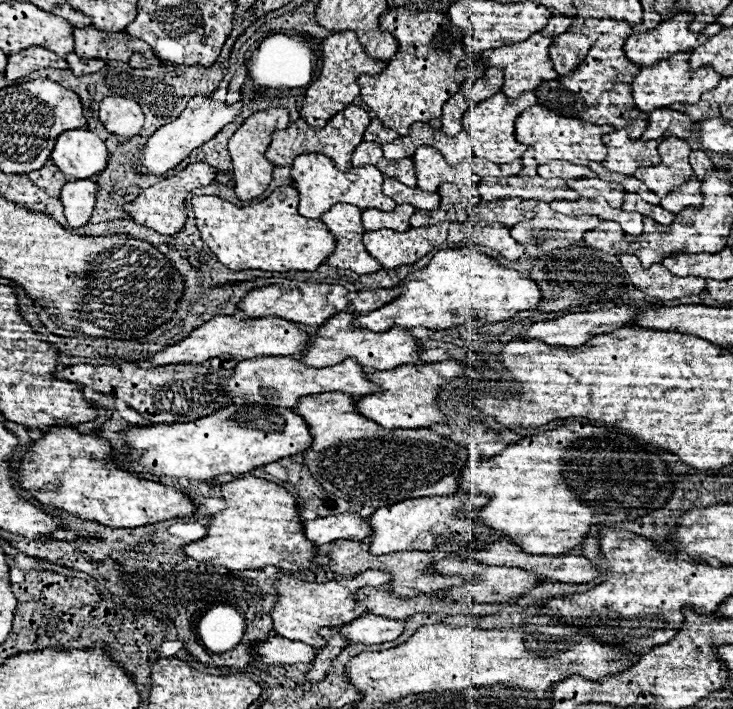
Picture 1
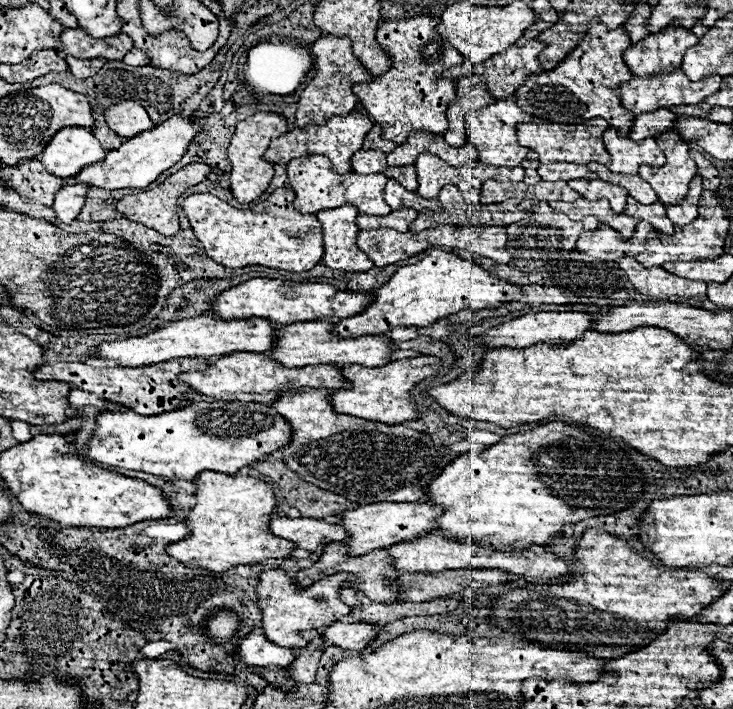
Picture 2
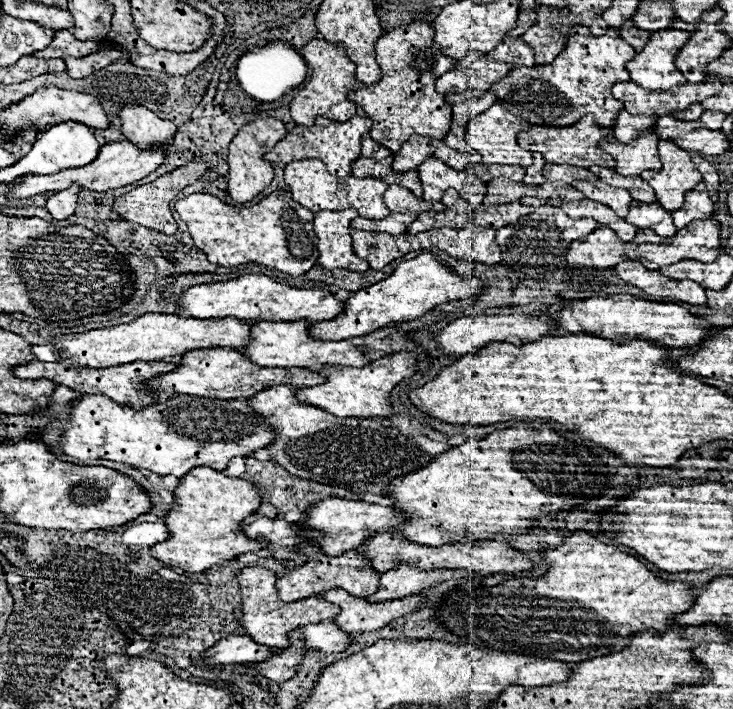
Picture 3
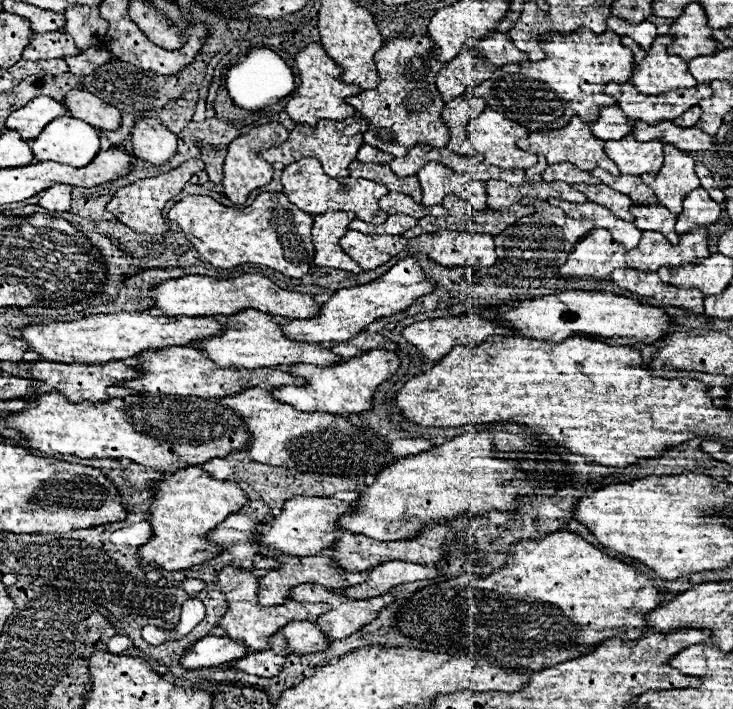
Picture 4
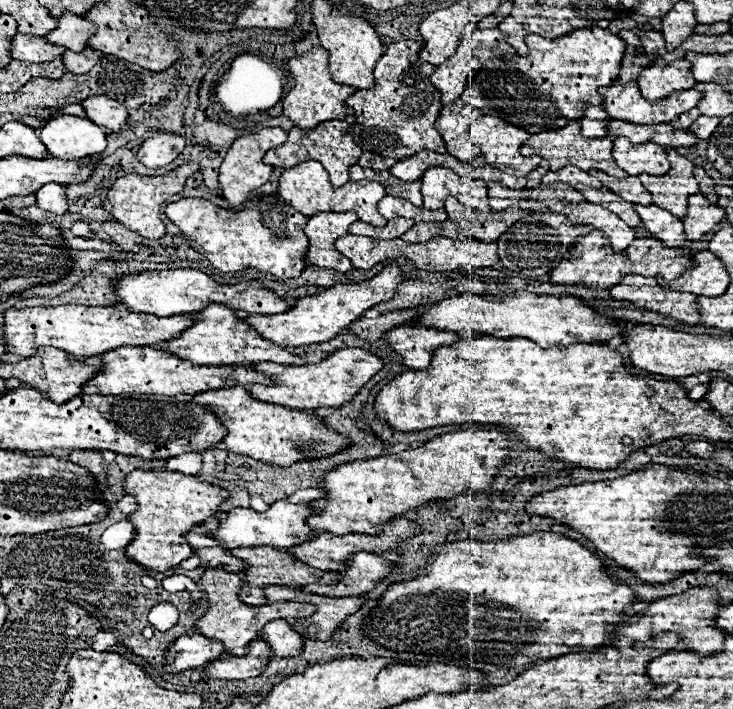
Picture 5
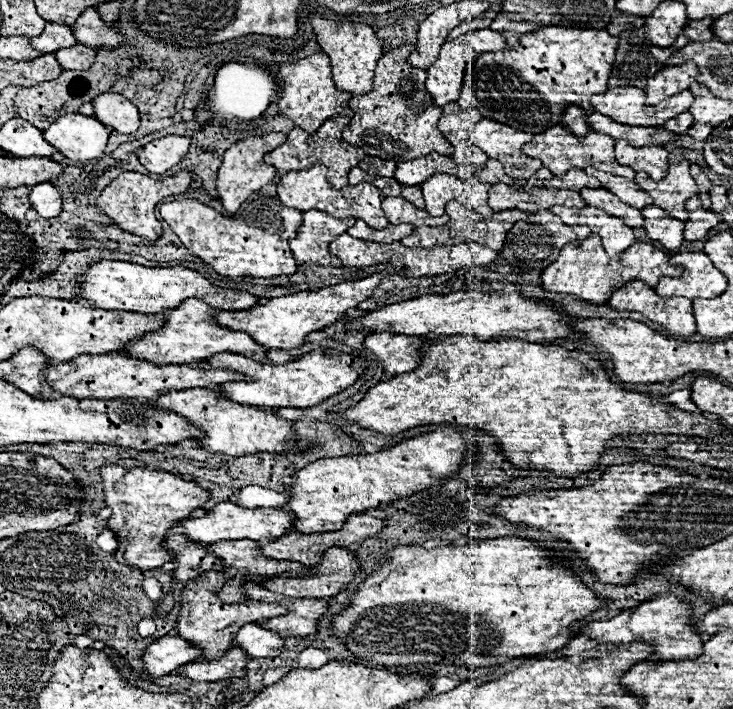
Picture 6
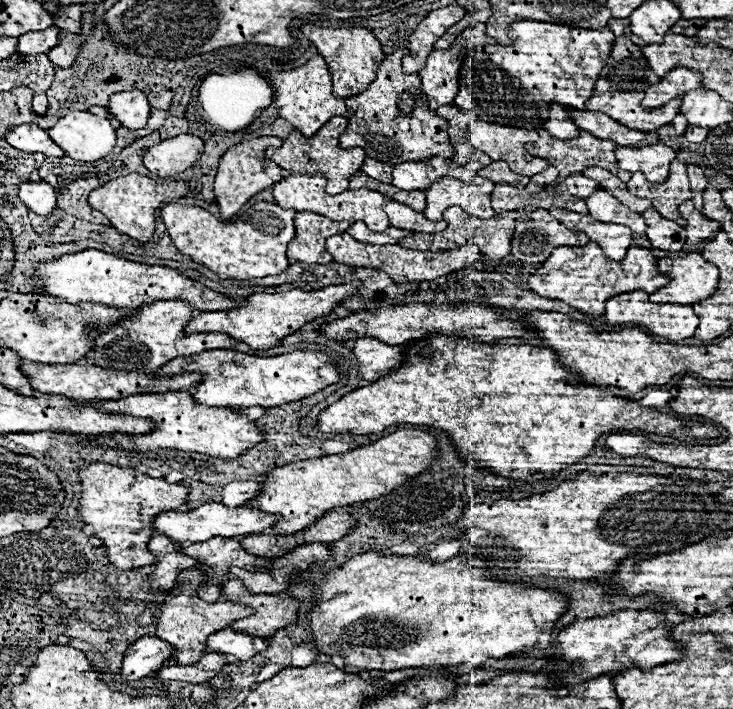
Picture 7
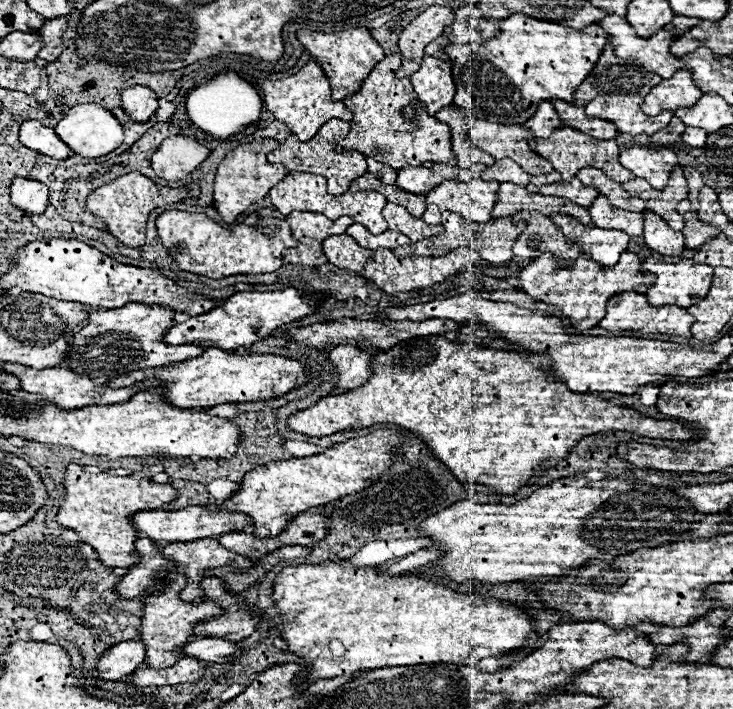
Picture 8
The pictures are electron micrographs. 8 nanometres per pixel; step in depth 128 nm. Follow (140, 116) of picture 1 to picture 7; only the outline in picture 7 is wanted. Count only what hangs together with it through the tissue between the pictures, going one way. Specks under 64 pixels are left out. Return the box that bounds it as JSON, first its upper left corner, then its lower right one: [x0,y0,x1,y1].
[142,134,204,178]

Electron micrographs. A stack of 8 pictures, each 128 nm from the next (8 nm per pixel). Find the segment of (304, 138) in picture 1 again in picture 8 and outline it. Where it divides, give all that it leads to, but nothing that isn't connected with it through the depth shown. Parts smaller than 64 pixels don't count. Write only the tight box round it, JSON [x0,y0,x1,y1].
[268,118,366,196]

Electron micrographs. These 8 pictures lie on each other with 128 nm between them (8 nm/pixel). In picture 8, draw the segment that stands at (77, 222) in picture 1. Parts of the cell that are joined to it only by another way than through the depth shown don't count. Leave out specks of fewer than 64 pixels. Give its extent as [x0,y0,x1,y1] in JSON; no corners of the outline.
[10,178,48,214]

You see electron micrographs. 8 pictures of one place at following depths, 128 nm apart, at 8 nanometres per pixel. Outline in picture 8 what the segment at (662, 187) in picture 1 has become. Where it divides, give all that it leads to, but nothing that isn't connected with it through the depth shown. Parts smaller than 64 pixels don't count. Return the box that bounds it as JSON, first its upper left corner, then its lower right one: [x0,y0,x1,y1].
[622,168,688,214]

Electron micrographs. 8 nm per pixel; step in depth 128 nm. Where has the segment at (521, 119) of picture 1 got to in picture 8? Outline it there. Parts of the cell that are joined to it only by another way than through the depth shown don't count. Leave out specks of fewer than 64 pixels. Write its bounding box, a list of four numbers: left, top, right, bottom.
[530,126,634,184]

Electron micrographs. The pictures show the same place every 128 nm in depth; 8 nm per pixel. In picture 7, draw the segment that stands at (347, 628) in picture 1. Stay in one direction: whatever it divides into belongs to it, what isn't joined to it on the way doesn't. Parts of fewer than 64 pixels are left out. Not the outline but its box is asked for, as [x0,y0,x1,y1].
[208,628,266,660]

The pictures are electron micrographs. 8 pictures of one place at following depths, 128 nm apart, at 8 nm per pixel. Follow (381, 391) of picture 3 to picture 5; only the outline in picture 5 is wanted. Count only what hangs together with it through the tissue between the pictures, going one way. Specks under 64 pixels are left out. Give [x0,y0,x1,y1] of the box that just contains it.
[248,348,382,410]

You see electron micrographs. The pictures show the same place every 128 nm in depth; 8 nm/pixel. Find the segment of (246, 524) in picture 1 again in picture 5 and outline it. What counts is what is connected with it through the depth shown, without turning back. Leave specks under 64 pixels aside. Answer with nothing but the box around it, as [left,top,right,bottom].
[122,470,230,572]

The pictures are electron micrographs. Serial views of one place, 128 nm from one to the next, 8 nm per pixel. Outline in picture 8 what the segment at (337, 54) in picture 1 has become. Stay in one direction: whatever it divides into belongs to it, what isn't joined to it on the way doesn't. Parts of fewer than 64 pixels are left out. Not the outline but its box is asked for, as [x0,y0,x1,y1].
[260,60,352,142]

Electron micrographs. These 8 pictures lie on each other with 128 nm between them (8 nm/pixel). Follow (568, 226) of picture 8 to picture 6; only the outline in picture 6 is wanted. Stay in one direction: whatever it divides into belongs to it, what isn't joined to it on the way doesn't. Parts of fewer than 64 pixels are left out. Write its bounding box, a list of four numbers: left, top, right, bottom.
[550,206,634,258]

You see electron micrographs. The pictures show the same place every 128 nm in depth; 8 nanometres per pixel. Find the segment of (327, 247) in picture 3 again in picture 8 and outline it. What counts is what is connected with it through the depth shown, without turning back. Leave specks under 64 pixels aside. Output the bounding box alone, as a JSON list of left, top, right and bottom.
[284,212,354,266]

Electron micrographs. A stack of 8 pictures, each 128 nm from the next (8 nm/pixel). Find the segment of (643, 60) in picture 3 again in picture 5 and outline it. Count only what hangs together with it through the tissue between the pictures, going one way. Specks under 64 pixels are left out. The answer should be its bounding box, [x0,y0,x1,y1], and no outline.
[638,60,696,100]

